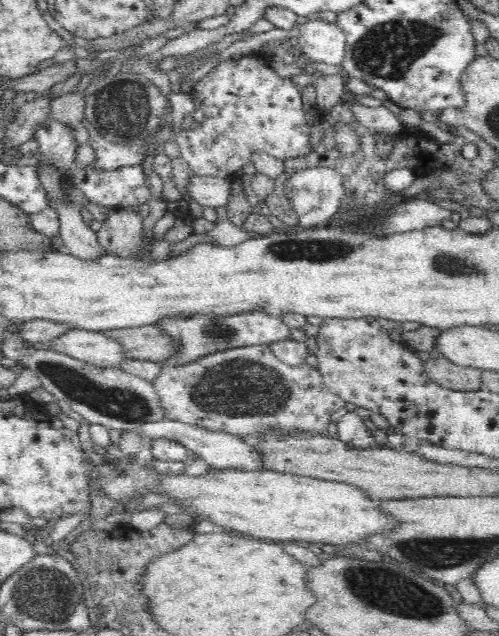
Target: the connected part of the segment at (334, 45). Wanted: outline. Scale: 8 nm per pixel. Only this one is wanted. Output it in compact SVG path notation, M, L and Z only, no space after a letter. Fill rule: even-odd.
M307 21L299 26L302 52L316 63L343 64L347 46L345 33L336 23Z

